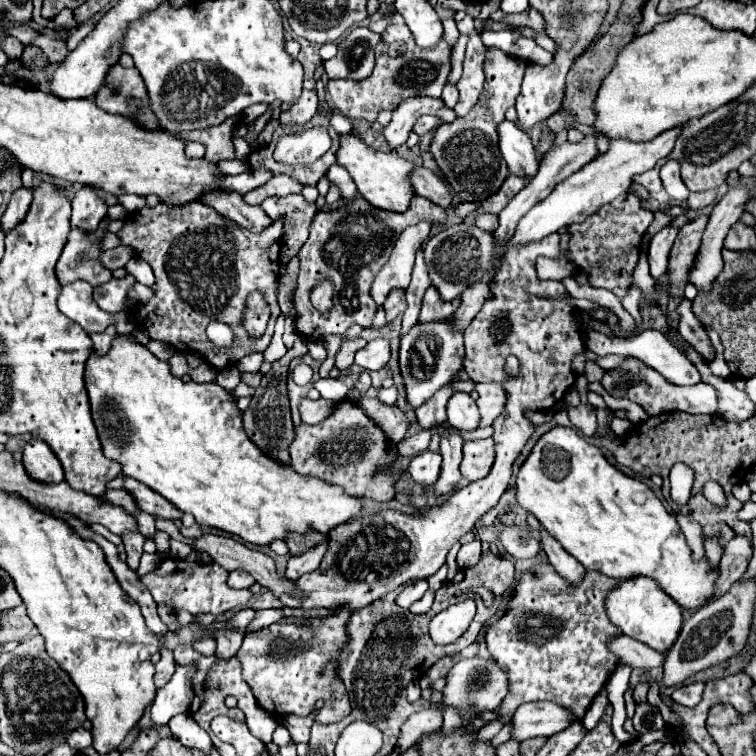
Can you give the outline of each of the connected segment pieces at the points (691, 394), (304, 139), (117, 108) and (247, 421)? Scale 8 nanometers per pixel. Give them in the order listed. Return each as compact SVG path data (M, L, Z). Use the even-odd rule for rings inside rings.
M640 360L624 362L620 368L606 372L600 382L612 396L626 396L626 398L630 398L632 402L640 404L652 416L664 414L664 412L674 412L674 410L690 412L690 414L716 414L718 396L716 396L716 388L712 388L712 384L700 382L700 384L690 386L690 388L674 386L664 376L660 376L656 370L652 370L650 366L646 366Z
M310 128L310 130L304 130L302 134L282 136L273 156L280 163L308 165L328 150L326 140L330 140L330 136L324 128Z
M116 64L106 76L106 84L94 94L94 102L106 112L130 118L148 132L166 132L156 124L156 114L148 104L146 84L136 68Z
M288 352L284 358L276 360L270 368L268 374L264 374L260 388L256 390L250 406L244 412L244 430L248 434L248 438L264 452L268 454L268 458L272 458L274 462L282 464L282 466L290 466L290 444L292 444L292 436L294 436L294 424L290 418L290 398L288 398L288 364L294 356Z

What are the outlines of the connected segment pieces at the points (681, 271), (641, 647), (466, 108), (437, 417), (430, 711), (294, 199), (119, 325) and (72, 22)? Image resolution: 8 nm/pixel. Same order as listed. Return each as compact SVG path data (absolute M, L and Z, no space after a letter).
M698 216L692 222L688 222L688 226L680 228L674 248L670 252L670 266L668 266L668 272L672 278L670 296L676 296L676 298L684 296L688 270L696 258L696 248L700 248L700 240L706 224L708 224L708 216Z
M620 634L608 642L610 652L618 658L618 668L630 666L630 668L656 668L664 664L664 654L648 648L646 644L640 644L632 640L626 634Z
M466 16L462 22L458 22L458 30L460 34L468 36L468 46L466 46L466 58L464 58L464 72L456 84L460 90L460 100L454 106L454 112L458 116L466 116L476 106L484 88L486 46L482 44L482 38L474 28L472 18Z
M450 384L442 386L424 406L416 408L416 420L422 428L432 428L440 424L440 420L446 420L446 402L454 394Z
M434 692L434 696L430 699L430 708L412 714L406 724L400 730L400 738L396 744L396 752L402 754L404 750L408 750L412 744L418 742L418 738L426 732L436 732L442 726L442 692Z
M300 194L292 196L268 196L260 208L266 210L270 218L284 216L284 228L286 228L286 242L282 250L282 262L288 262L308 240L308 226L312 222L312 216L316 214L316 204L304 202Z
M76 280L62 286L58 308L70 320L78 322L88 334L104 332L108 326L116 326L118 334L132 334L134 318L126 312L102 312L102 308L92 300L92 284L86 280Z
M64 8L64 12L60 12L56 18L52 18L52 22L58 26L58 28L66 28L66 30L74 30L78 24L76 24L76 18L72 16L72 10L70 8Z

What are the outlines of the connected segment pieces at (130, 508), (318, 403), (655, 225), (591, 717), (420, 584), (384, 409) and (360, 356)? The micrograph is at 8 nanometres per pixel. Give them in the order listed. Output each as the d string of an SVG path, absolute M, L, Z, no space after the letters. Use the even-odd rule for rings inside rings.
M120 488L120 490L110 490L110 492L104 494L104 498L110 500L110 502L114 502L114 504L124 506L126 512L130 512L132 516L138 514L138 504L136 504L136 500L134 500L132 494L130 494L128 490L124 490L124 488Z
M304 398L300 404L300 418L304 424L320 424L320 420L326 420L332 412L332 408L336 408L338 402L326 400L326 398L318 398L318 400L310 400Z
M657 211L654 213L654 220L647 229L647 233L650 237L653 237L664 226L667 226L671 221L671 217L663 211Z
M602 688L602 690L596 694L596 698L594 698L590 710L588 710L588 714L586 714L584 720L582 720L584 726L588 726L588 730L592 730L592 728L600 722L600 718L602 718L602 714L604 714L604 710L606 710L608 704L610 704L608 692L606 692L606 688Z
M416 580L412 586L408 586L398 598L396 598L396 604L404 610L408 610L416 600L420 600L424 596L424 592L428 590L428 582L426 580Z
M366 396L360 398L358 404L372 418L372 422L378 428L382 428L382 432L388 436L388 440L392 440L396 444L404 438L408 420L396 406L384 406L382 402L378 402L378 398L366 398Z
M376 338L376 340L370 340L362 350L356 352L354 356L354 362L358 366L362 366L364 370L380 370L386 366L390 358L390 344L388 340L384 338Z

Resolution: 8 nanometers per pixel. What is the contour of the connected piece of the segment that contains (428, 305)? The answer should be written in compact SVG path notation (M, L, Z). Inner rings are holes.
M428 288L426 290L426 296L424 296L424 302L422 302L422 312L420 312L420 322L426 322L426 320L442 320L446 316L450 316L456 308L458 308L458 302L460 298L452 300L452 302L444 302L440 300L436 288Z

